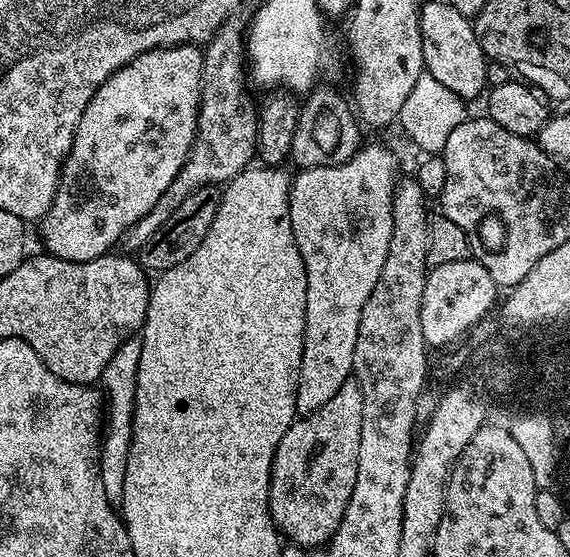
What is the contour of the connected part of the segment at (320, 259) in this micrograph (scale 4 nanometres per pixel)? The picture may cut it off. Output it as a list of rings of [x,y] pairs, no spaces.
[[[369,144],[357,149],[347,162],[335,166],[319,166],[318,168],[302,168],[292,177],[289,185],[289,217],[291,230],[295,234],[295,246],[299,246],[299,254],[307,270],[307,318],[305,319],[305,337],[303,338],[303,362],[299,370],[299,386],[297,387],[297,410],[301,416],[310,416],[319,406],[327,406],[331,398],[353,375],[353,359],[355,358],[355,342],[359,334],[359,318],[363,314],[363,306],[367,306],[367,298],[371,298],[371,290],[375,290],[375,282],[379,282],[379,274],[383,274],[383,262],[387,262],[387,250],[393,237],[393,193],[397,191],[397,156],[385,144]]]

